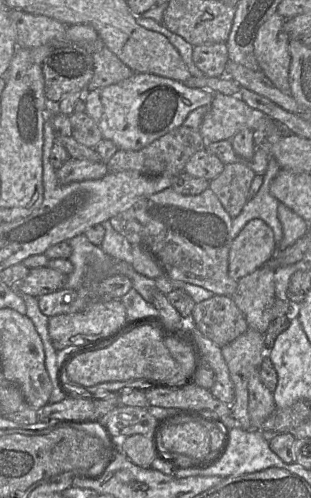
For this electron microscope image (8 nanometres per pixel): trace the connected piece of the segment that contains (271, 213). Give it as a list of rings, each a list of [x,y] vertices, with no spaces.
[[[271,157],[260,190],[247,201],[241,213],[232,219],[231,239],[234,239],[250,220],[261,219],[272,229],[276,245],[280,243],[283,238],[282,225],[277,215],[280,202],[270,194],[270,184],[279,170],[277,161]]]

